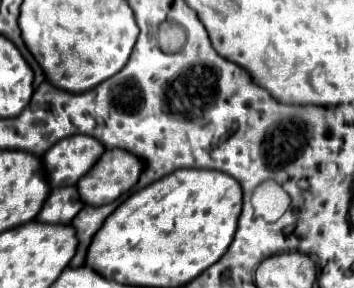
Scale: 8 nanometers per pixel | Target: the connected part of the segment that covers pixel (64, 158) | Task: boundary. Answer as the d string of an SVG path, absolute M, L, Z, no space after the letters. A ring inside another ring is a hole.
M82 134L58 142L42 158L48 170L50 186L74 186L96 164L104 150L106 148L96 142L96 138L88 138Z

